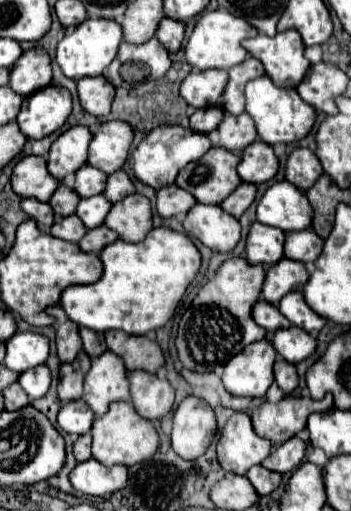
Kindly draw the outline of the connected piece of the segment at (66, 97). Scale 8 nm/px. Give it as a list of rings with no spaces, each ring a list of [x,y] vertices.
[[[46,86],[24,98],[18,126],[28,138],[44,138],[60,130],[72,112],[72,96],[66,88]]]

